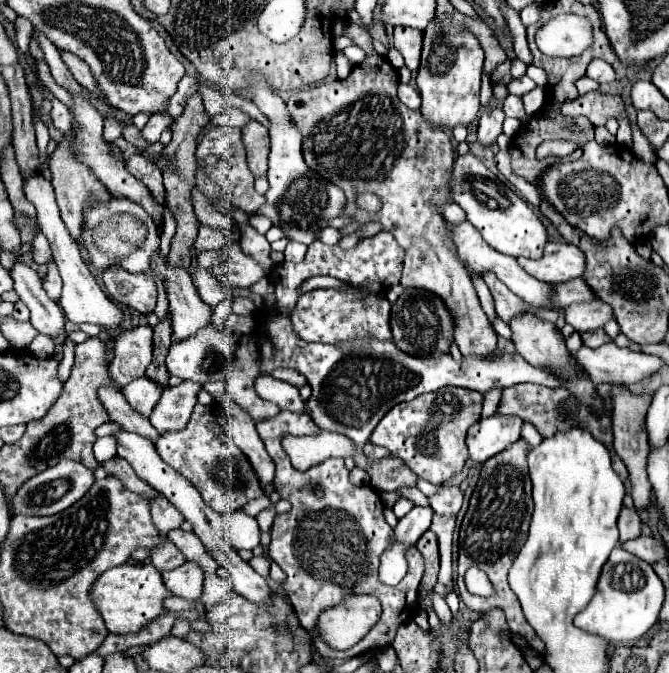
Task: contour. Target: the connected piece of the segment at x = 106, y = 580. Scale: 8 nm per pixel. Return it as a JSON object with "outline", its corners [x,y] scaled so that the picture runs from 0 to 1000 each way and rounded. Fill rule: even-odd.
{"outline":[[[217,835],[214,841],[181,838],[175,844],[166,844],[151,853],[151,859],[145,859],[139,871],[139,895],[148,903],[166,942],[202,942],[220,933],[235,915],[250,909],[247,889],[253,886],[259,883],[253,883],[244,868],[241,850],[226,835]]]}

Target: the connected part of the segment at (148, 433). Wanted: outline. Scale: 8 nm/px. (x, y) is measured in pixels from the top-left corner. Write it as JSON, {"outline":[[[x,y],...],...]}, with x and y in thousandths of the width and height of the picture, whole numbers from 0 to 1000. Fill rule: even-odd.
{"outline":[[[154,574],[151,579],[145,579],[145,591],[154,600],[157,612],[163,615],[166,627],[175,627],[190,642],[202,642],[202,645],[211,645],[211,648],[223,651],[229,660],[235,657],[238,642],[226,633],[226,627],[220,621],[214,621],[211,615],[205,615],[190,600],[190,594],[181,585],[181,579],[175,579],[172,574]]]}

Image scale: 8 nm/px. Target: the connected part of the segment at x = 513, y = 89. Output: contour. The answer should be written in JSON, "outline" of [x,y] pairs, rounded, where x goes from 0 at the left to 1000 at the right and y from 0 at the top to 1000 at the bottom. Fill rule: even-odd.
{"outline":[[[783,111],[777,117],[765,117],[761,126],[758,126],[758,134],[761,134],[761,140],[779,143],[779,140],[785,140],[785,137],[791,137],[791,134],[797,134],[800,129],[800,122],[788,111]]]}

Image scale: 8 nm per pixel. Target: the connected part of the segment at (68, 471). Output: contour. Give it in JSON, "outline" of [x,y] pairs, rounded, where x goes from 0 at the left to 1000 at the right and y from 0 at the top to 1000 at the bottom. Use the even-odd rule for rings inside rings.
{"outline":[[[91,684],[85,692],[76,692],[73,698],[49,707],[46,713],[40,713],[28,725],[28,731],[16,743],[16,761],[19,764],[37,764],[37,767],[88,764],[97,755],[103,755],[106,749],[112,749],[121,737],[127,737],[127,731],[139,722],[139,716],[142,716],[139,698],[133,698],[130,692],[121,692],[121,686]]]}

